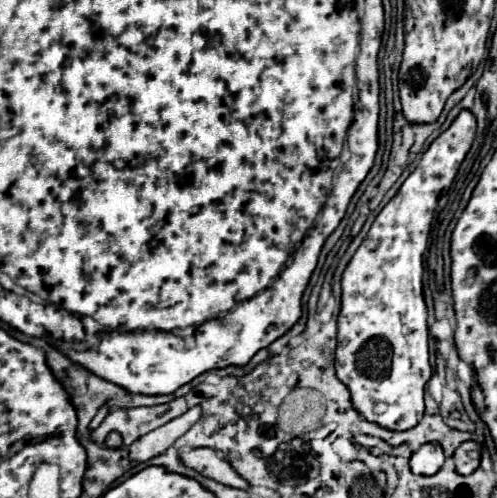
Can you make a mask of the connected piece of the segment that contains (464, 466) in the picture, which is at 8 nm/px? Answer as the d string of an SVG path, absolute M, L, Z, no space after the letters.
M471 440L463 442L453 454L455 470L459 474L471 474L473 470L477 470L479 460L481 460L481 446L477 442L471 442Z

